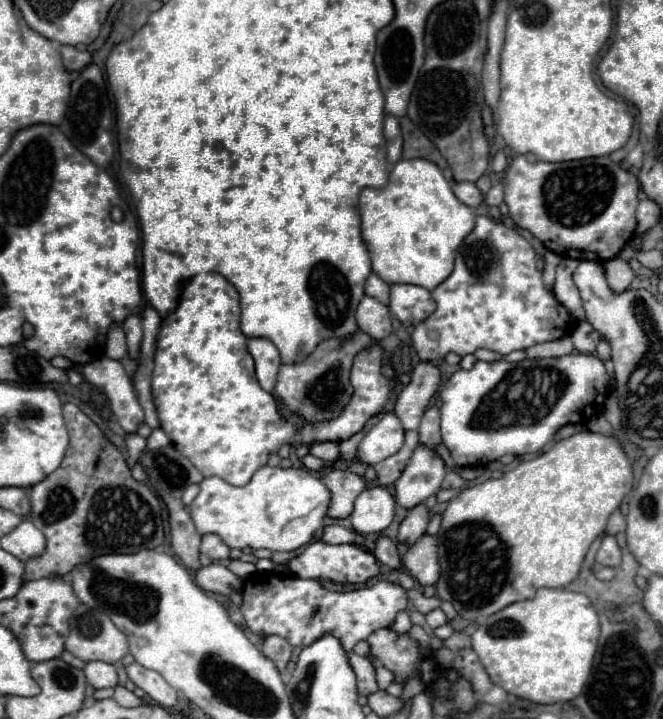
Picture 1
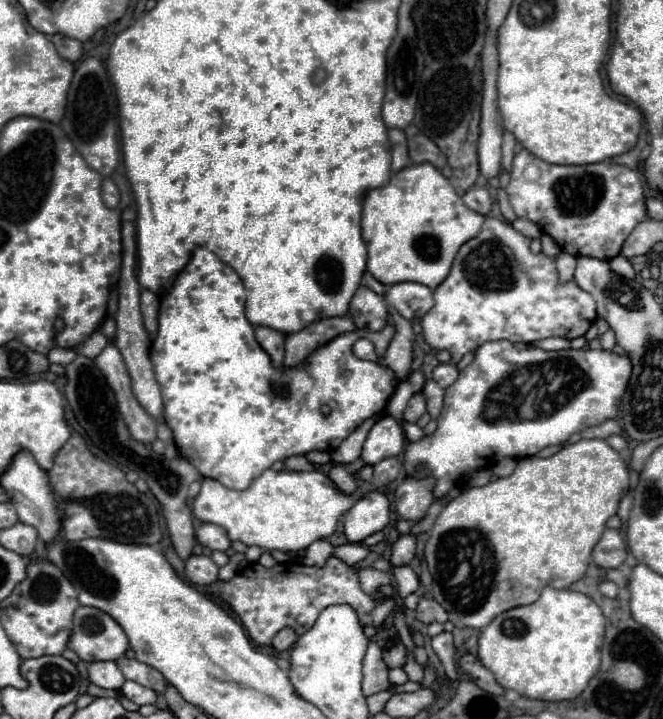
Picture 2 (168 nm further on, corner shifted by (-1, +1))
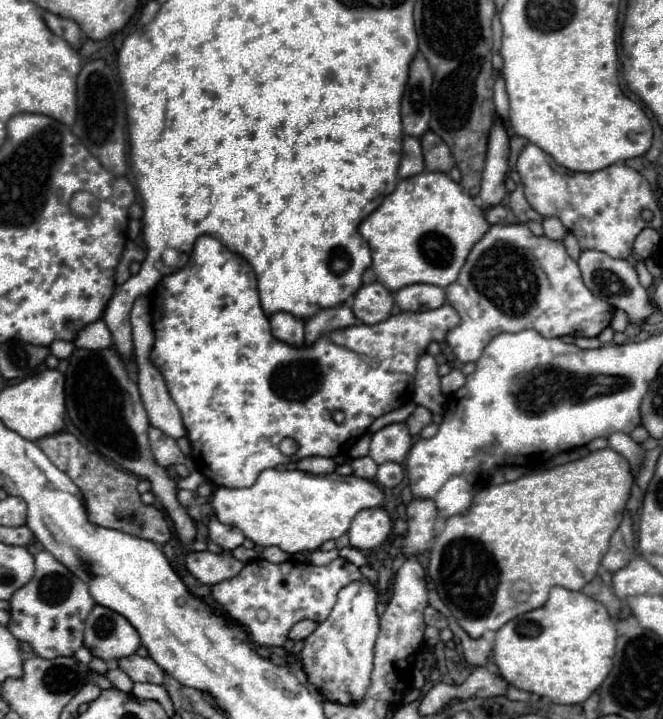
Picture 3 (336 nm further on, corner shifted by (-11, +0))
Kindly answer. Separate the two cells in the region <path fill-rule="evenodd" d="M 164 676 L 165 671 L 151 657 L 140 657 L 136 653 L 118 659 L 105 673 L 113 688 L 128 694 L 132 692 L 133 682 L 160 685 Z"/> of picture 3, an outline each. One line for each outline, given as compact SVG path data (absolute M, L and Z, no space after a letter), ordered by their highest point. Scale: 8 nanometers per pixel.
M136 653L118 659L113 665L120 667L132 682L160 685L165 676L165 671L151 657L140 657Z
M110 665L109 670L105 673L105 677L112 683L113 688L123 691L123 693L131 693L133 689L133 682L120 667Z

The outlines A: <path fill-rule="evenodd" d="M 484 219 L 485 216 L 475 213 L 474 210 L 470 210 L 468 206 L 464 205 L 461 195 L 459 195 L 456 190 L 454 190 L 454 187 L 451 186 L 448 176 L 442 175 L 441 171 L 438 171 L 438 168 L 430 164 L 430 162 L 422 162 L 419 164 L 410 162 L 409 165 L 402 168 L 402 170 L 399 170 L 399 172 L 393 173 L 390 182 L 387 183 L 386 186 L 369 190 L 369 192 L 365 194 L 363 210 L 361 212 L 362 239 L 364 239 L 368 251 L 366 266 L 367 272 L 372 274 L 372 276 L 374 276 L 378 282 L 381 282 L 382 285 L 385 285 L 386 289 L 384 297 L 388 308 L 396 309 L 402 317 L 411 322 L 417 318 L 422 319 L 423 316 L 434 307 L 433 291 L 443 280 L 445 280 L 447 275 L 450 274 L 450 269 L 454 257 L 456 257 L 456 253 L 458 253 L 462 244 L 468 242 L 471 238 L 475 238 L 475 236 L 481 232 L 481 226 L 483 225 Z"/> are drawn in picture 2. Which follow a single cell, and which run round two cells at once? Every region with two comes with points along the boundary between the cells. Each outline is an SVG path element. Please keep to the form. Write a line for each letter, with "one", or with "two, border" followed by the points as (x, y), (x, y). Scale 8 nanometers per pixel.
A: two, border (386, 288), (392, 283), (399, 281), (417, 281), (433, 290)

